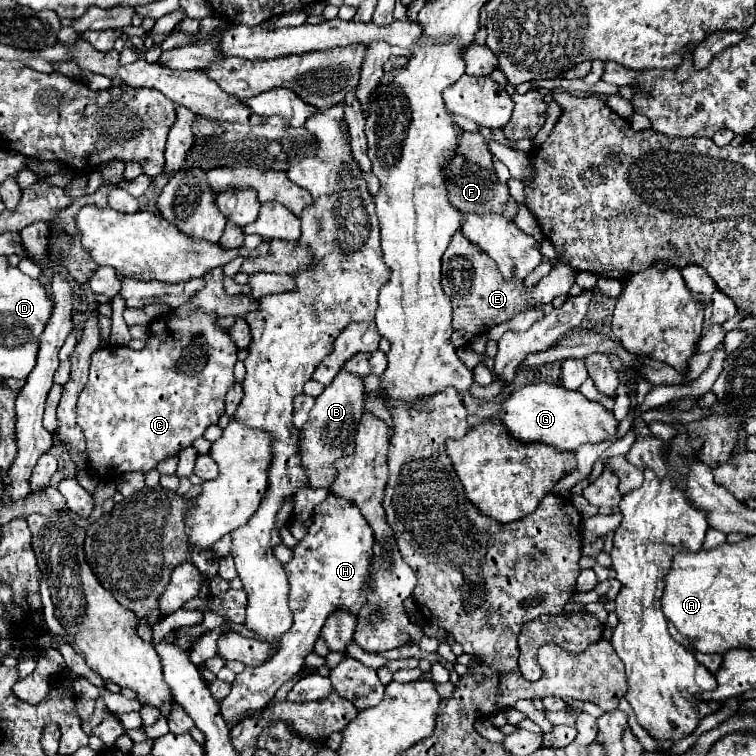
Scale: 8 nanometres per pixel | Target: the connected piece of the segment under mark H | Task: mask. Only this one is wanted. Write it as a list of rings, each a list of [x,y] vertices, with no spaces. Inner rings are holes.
[[[328,493],[328,497],[314,509],[314,525],[308,527],[308,535],[294,549],[294,559],[284,565],[290,583],[288,603],[294,623],[290,631],[282,635],[282,647],[272,659],[260,667],[246,667],[236,675],[230,695],[220,703],[220,715],[228,729],[236,727],[250,713],[262,711],[282,683],[302,669],[304,657],[314,651],[314,641],[320,637],[320,629],[330,613],[346,609],[352,615],[358,615],[358,609],[366,603],[362,589],[372,569],[372,545],[374,535],[360,509],[352,501]]]

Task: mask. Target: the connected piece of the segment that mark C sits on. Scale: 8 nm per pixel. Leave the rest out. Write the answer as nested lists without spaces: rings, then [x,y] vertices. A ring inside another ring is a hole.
[[[174,311],[166,313],[158,319],[154,319],[150,323],[150,337],[146,341],[146,347],[142,351],[129,349],[127,346],[106,345],[104,349],[98,349],[92,357],[92,365],[90,365],[90,377],[88,383],[84,385],[84,389],[78,395],[78,405],[76,405],[76,421],[80,425],[80,429],[86,435],[86,455],[90,461],[90,467],[98,473],[98,475],[120,475],[120,473],[130,473],[130,471],[142,471],[148,473],[150,469],[154,469],[162,459],[176,455],[180,449],[190,447],[192,441],[196,437],[200,437],[206,427],[218,423],[220,415],[224,413],[224,397],[228,393],[228,389],[234,385],[234,363],[236,359],[236,345],[232,341],[232,337],[228,335],[228,329],[218,325],[218,317],[214,313],[206,313],[206,311],[194,311],[188,317],[180,317]]]

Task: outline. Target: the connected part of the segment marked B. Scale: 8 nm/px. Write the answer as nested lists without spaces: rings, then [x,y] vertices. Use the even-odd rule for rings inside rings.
[[[340,371],[336,375],[334,385],[328,385],[324,393],[316,397],[314,409],[300,431],[300,453],[310,479],[310,487],[328,489],[334,483],[336,477],[334,461],[340,459],[346,447],[354,441],[358,421],[364,413],[364,399],[366,399],[366,389],[362,377],[352,375],[348,371]]]

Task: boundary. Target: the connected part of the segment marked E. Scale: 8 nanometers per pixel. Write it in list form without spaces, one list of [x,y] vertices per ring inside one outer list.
[[[460,231],[454,233],[444,257],[442,257],[442,289],[450,297],[452,303],[452,345],[456,349],[468,347],[476,335],[486,335],[494,325],[504,323],[518,315],[520,311],[528,309],[530,305],[544,305],[552,303],[560,295],[568,295],[570,287],[574,285],[576,271],[564,263],[556,261],[552,271],[542,277],[530,293],[526,293],[526,285],[520,279],[504,279],[494,265],[494,259],[490,259],[484,251],[480,251],[474,243],[470,243]]]

